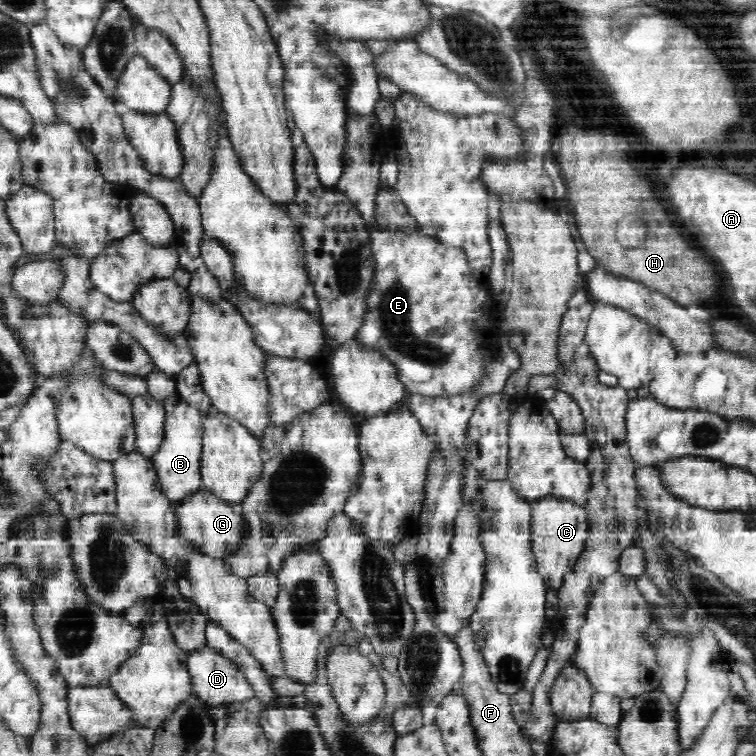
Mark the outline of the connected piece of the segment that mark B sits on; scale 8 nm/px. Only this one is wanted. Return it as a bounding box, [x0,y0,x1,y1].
[152,392,203,504]

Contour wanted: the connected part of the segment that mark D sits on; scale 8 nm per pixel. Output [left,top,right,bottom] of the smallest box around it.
[187,647,259,706]

